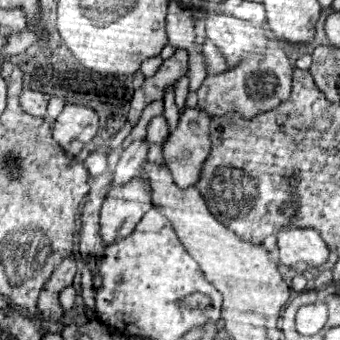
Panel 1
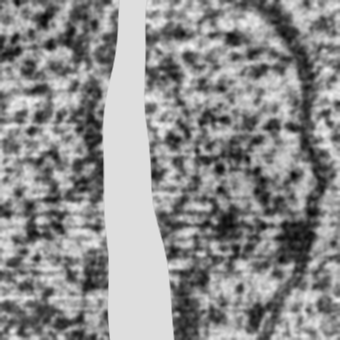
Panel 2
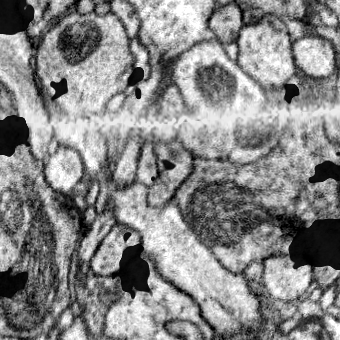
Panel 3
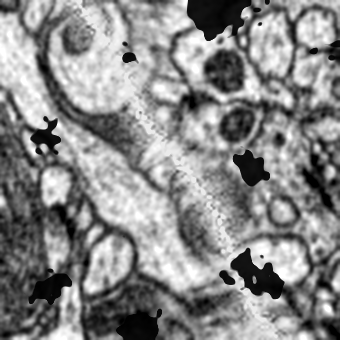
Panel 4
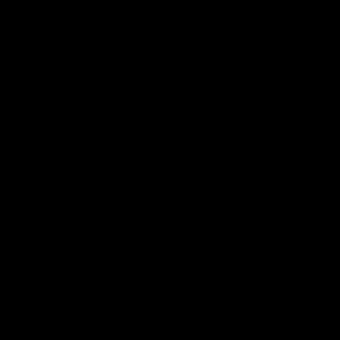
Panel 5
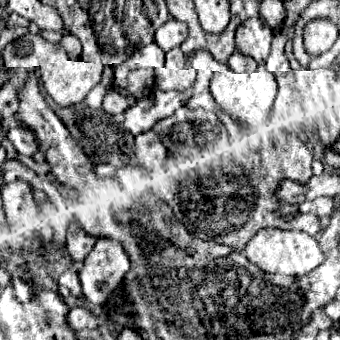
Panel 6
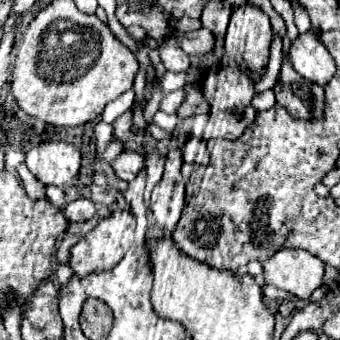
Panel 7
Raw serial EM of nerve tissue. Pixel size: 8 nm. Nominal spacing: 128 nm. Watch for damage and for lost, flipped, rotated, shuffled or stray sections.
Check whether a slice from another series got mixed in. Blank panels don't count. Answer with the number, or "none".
2

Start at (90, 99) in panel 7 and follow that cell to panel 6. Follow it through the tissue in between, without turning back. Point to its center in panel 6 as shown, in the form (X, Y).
(71, 69)

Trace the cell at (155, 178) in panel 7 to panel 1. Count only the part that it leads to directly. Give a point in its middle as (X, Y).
(181, 87)

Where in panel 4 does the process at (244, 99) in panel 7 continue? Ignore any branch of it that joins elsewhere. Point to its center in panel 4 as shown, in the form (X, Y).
(234, 126)

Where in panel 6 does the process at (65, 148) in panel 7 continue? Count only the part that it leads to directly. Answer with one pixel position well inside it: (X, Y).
(18, 198)

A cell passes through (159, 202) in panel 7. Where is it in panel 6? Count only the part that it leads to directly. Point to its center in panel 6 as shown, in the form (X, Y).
(148, 148)

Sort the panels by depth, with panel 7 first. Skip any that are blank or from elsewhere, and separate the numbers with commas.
7, 1, 3, 4, 6

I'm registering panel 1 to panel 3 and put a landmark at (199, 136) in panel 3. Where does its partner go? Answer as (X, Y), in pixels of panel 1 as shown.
(210, 107)

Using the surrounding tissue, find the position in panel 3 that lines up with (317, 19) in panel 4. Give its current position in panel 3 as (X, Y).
(311, 42)

